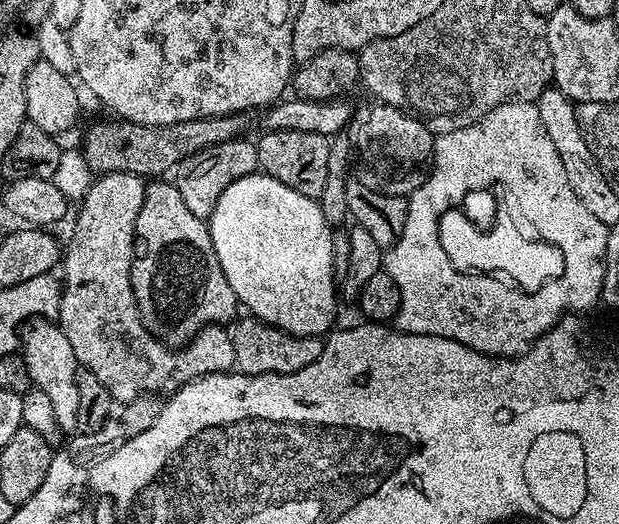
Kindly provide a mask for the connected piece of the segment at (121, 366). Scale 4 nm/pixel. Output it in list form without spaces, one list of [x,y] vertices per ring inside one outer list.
[[[129,171],[99,176],[79,204],[80,216],[76,219],[72,240],[66,243],[66,254],[62,259],[64,275],[62,274],[58,326],[62,333],[66,333],[70,349],[74,349],[76,363],[83,370],[94,373],[94,377],[98,377],[98,381],[106,385],[116,401],[137,399],[142,393],[171,393],[203,375],[223,375],[236,366],[232,337],[223,326],[206,327],[190,343],[173,349],[154,338],[140,319],[132,292],[130,268],[134,228],[142,209],[145,186],[145,180],[141,176]]]

